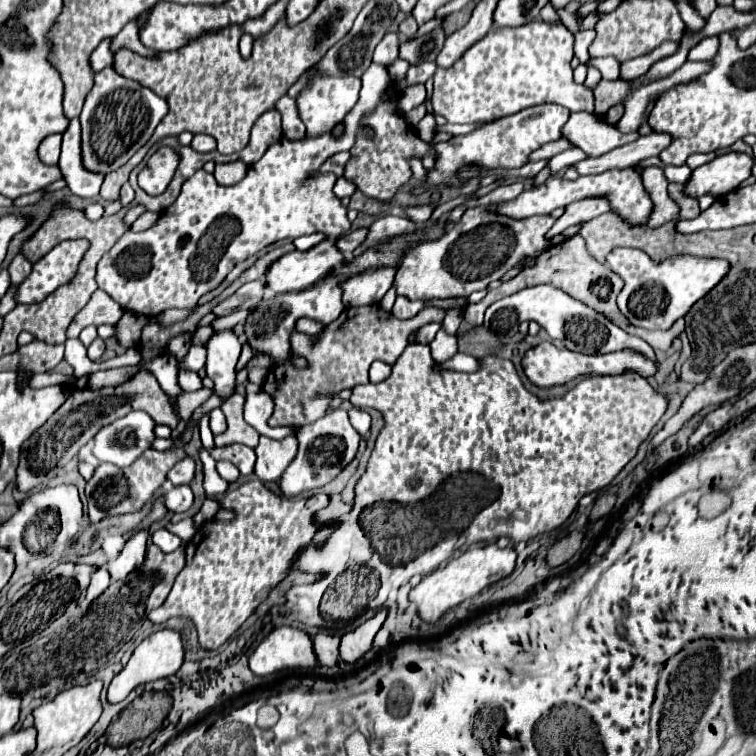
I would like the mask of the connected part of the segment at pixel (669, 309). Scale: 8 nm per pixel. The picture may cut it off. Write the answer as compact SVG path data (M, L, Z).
M633 247L613 249L607 255L607 265L625 281L625 287L617 297L619 311L643 329L669 329L691 309L695 301L699 301L723 279L725 271L729 271L729 265L721 259L703 259L691 255L679 255L663 263L655 263L645 251Z

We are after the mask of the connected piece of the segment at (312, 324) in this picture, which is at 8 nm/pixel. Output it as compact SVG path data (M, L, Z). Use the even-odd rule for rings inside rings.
M301 317L299 321L297 321L297 329L301 331L301 333L319 333L319 331L323 330L324 325L321 323L307 319L307 317Z

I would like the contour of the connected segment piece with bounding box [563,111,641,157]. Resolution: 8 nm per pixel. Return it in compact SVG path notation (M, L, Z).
M581 111L581 113L571 113L569 121L565 123L563 137L569 137L569 141L573 141L573 145L583 149L589 157L597 157L615 147L637 141L641 135L637 131L625 135L617 131L617 127L611 125L601 115Z

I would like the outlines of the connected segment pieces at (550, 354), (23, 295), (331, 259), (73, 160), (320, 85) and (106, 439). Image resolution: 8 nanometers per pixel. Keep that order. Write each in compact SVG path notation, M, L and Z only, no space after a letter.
M549 341L539 343L537 347L525 351L523 359L521 359L523 371L527 375L527 379L537 385L537 387L553 387L553 385L565 385L571 379L579 377L579 375L619 375L621 371L637 371L645 377L655 375L655 365L651 361L647 361L641 355L635 353L619 353L619 355L581 355L581 353L573 353L569 349L559 349Z
M86 239L65 240L55 245L41 261L33 265L31 275L17 291L17 303L33 303L35 297L43 299L61 285L67 285L89 247Z
M325 239L307 251L293 251L283 255L267 271L267 287L275 293L301 291L313 287L333 273L337 265L345 263L333 239Z
M73 119L63 133L63 145L61 145L61 159L59 167L63 173L63 179L67 181L67 187L85 199L93 199L99 195L103 175L89 171L83 165L83 155L81 155L81 125L79 119Z
M355 75L349 77L315 77L305 91L297 97L296 103L301 114L303 123L307 125L305 137L315 137L325 131L329 131L337 121L343 121L345 115L355 107L359 99L359 89L361 89L361 79Z
M133 411L95 435L93 455L99 461L129 467L143 451L153 447L155 439L155 421L145 411Z

